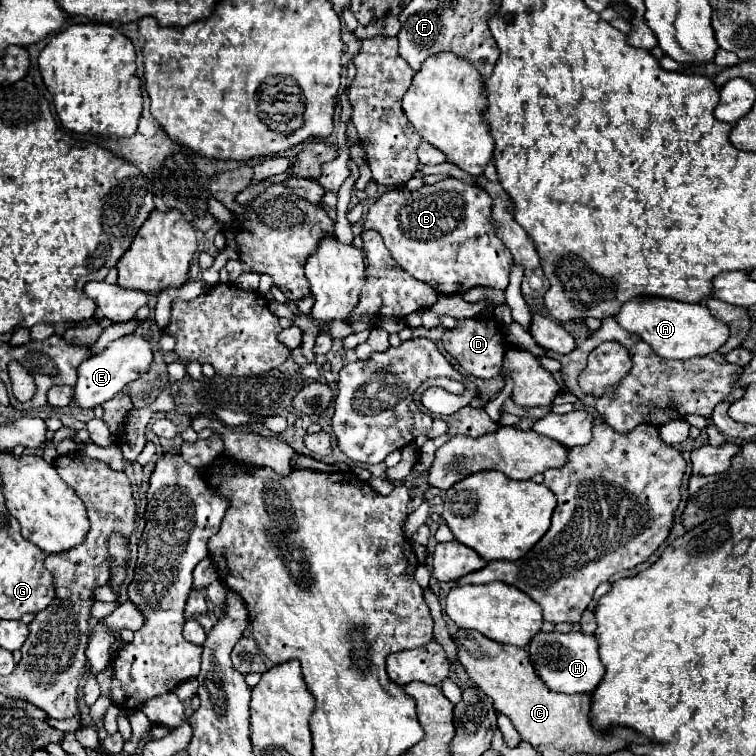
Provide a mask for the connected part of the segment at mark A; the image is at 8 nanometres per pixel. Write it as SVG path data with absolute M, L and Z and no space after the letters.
M641 298L627 302L615 318L625 330L641 336L661 358L689 360L693 356L705 356L717 352L729 338L729 326L719 322L705 304L685 304L667 298Z

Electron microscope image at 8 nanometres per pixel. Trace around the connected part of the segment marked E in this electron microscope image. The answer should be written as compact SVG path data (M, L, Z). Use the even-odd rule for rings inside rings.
M129 334L117 338L115 342L109 342L103 352L91 356L79 366L79 380L75 384L75 402L81 408L101 406L103 402L111 400L119 390L123 390L131 380L137 380L141 374L145 374L151 362L153 362L151 344L147 338L139 334Z

